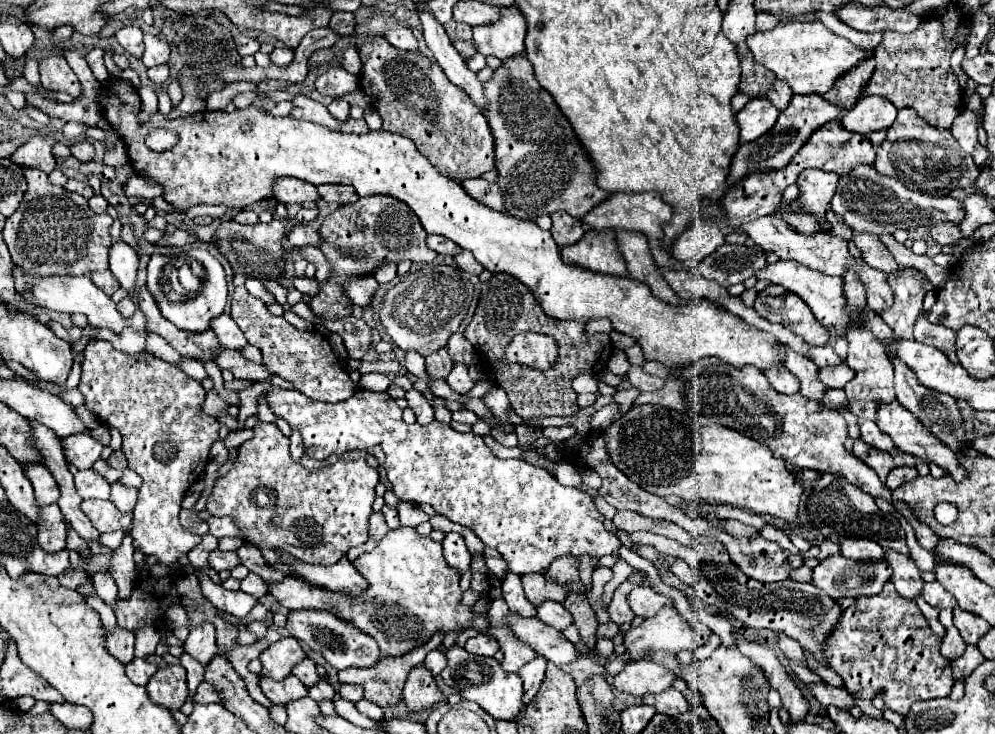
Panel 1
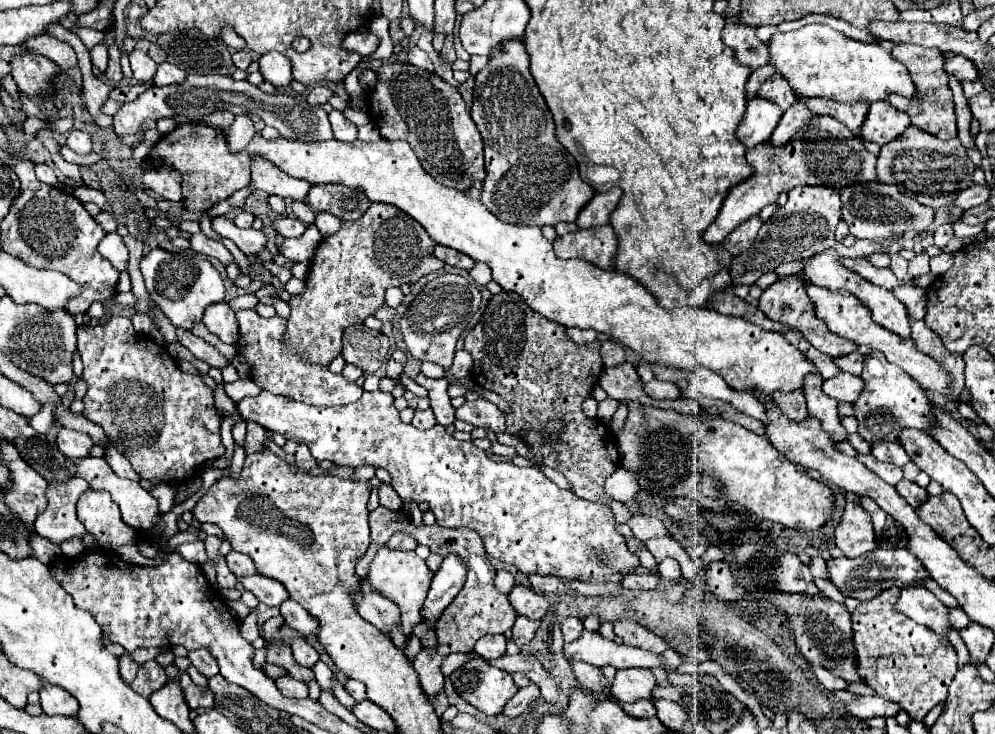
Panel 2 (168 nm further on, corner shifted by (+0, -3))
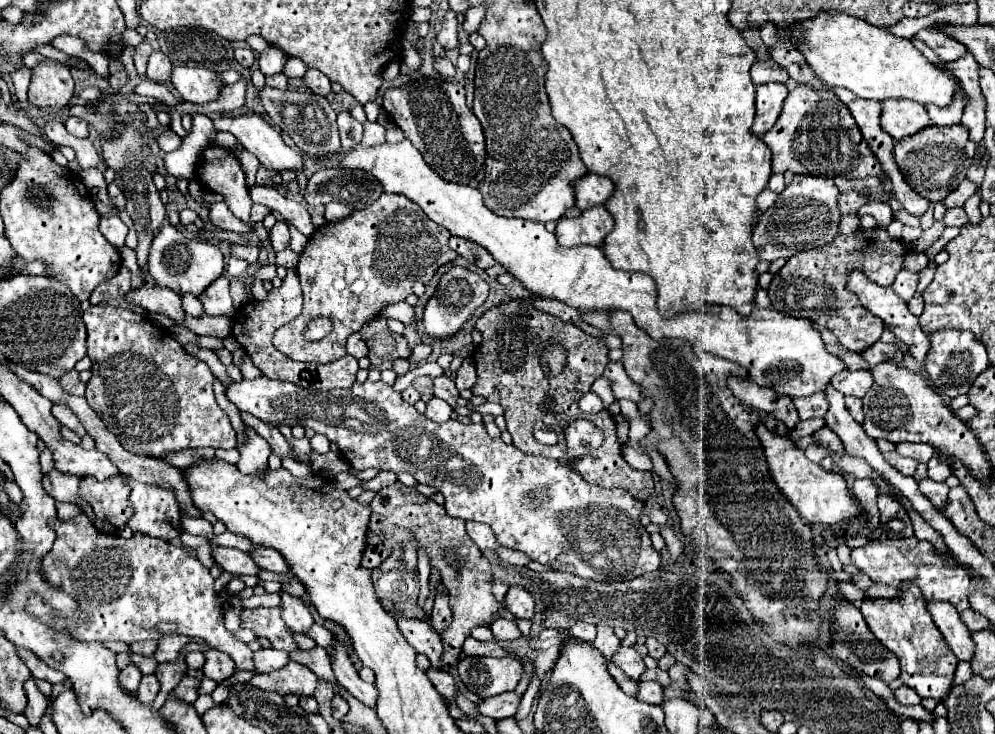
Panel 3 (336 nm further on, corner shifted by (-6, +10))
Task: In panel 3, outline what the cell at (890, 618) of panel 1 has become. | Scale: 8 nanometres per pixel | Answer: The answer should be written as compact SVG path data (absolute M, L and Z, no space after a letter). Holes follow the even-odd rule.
M907 582L903 584L903 588L899 588L899 596L891 600L865 598L859 610L873 636L897 656L901 664L899 678L903 680L903 684L913 688L921 698L933 698L941 702L953 686L955 668L959 660L953 656L939 628L933 624L933 618L925 610L925 598L919 592L919 586Z

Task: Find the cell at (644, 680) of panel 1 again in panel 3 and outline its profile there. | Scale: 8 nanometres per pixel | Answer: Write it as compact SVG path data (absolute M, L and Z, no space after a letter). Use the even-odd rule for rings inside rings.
M621 646L615 656L611 658L631 680L641 680L641 674L647 670L645 664L643 664L643 656L639 652L635 652L635 648L627 648L627 646Z

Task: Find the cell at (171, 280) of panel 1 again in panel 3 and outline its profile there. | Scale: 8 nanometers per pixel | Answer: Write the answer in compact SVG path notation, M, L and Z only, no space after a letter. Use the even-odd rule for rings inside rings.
M163 224L159 234L153 238L149 252L149 274L157 280L159 286L171 288L177 294L199 296L213 280L223 272L223 254L217 246L209 242L189 240L171 224Z

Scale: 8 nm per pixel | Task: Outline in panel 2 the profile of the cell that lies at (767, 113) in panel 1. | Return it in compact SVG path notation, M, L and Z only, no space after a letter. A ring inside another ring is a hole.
M753 97L749 103L747 103L747 111L745 111L745 117L737 129L737 139L747 147L755 147L759 143L765 143L773 129L777 127L779 119L781 119L783 111L773 103L773 101L767 101L767 99L761 99L761 97Z

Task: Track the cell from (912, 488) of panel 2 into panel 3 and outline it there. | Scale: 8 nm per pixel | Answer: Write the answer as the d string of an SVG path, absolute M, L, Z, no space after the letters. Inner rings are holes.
M923 478L923 480L917 480L919 484L919 490L935 504L935 508L941 508L947 500L947 484L945 482L935 482L931 478Z

